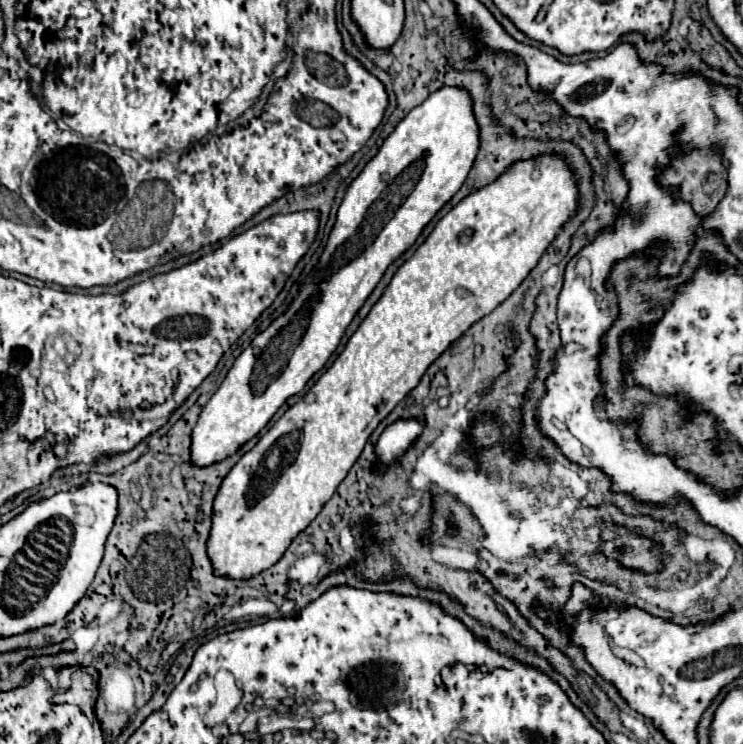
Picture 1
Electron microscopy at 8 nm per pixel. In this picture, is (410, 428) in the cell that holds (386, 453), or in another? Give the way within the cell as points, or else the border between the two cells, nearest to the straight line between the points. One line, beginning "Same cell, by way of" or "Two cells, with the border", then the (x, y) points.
Same cell, by way of (393, 437)

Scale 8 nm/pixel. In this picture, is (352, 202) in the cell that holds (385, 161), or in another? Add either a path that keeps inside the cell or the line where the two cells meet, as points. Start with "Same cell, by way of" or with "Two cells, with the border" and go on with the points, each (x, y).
Same cell, by way of (355, 192)

